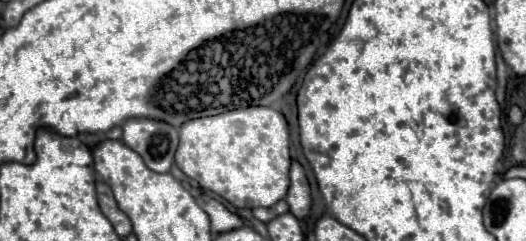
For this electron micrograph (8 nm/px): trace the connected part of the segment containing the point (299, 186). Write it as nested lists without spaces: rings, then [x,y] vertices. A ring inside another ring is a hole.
[[[292,160],[290,166],[290,188],[286,194],[286,202],[290,204],[290,212],[298,218],[304,220],[310,210],[310,186],[304,174],[304,168],[300,166],[298,160]]]

